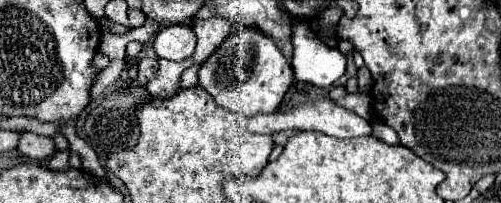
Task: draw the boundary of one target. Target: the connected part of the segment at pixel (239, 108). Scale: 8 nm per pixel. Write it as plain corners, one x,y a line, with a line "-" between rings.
233,28
223,46
219,46
199,68
199,86
205,88
215,102
243,116
275,112
293,82
293,68
277,44
261,30

